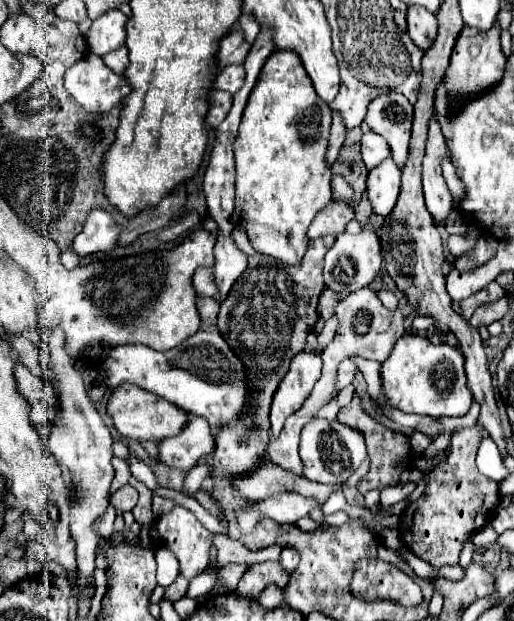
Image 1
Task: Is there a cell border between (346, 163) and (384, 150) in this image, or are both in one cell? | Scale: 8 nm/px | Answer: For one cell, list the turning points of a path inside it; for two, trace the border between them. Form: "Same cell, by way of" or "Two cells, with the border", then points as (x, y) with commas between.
Two cells, with the border (364, 132), (361, 138), (361, 156), (364, 165), (366, 165), (366, 167), (369, 170)

